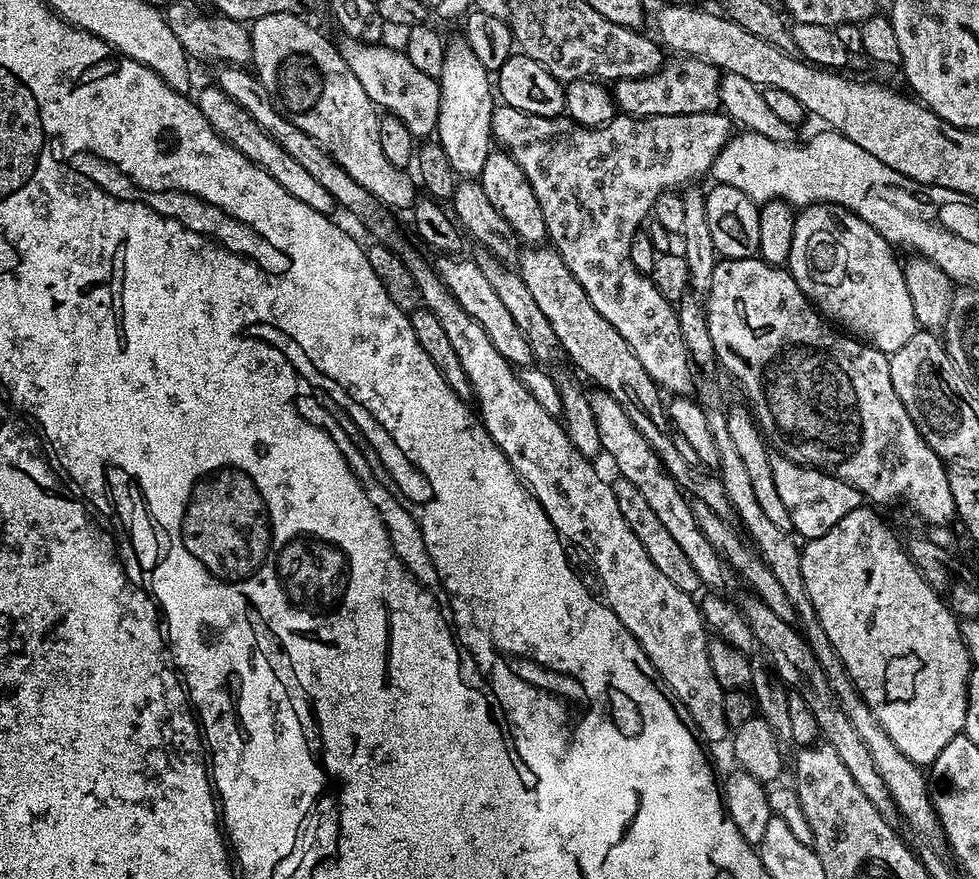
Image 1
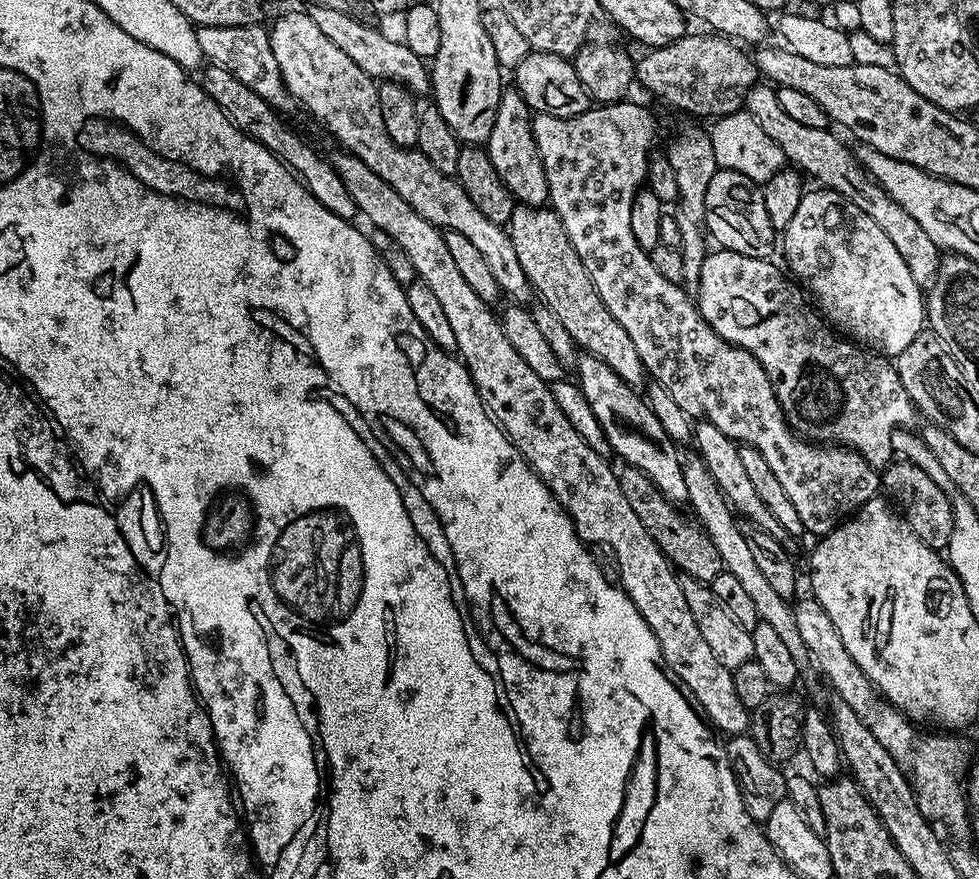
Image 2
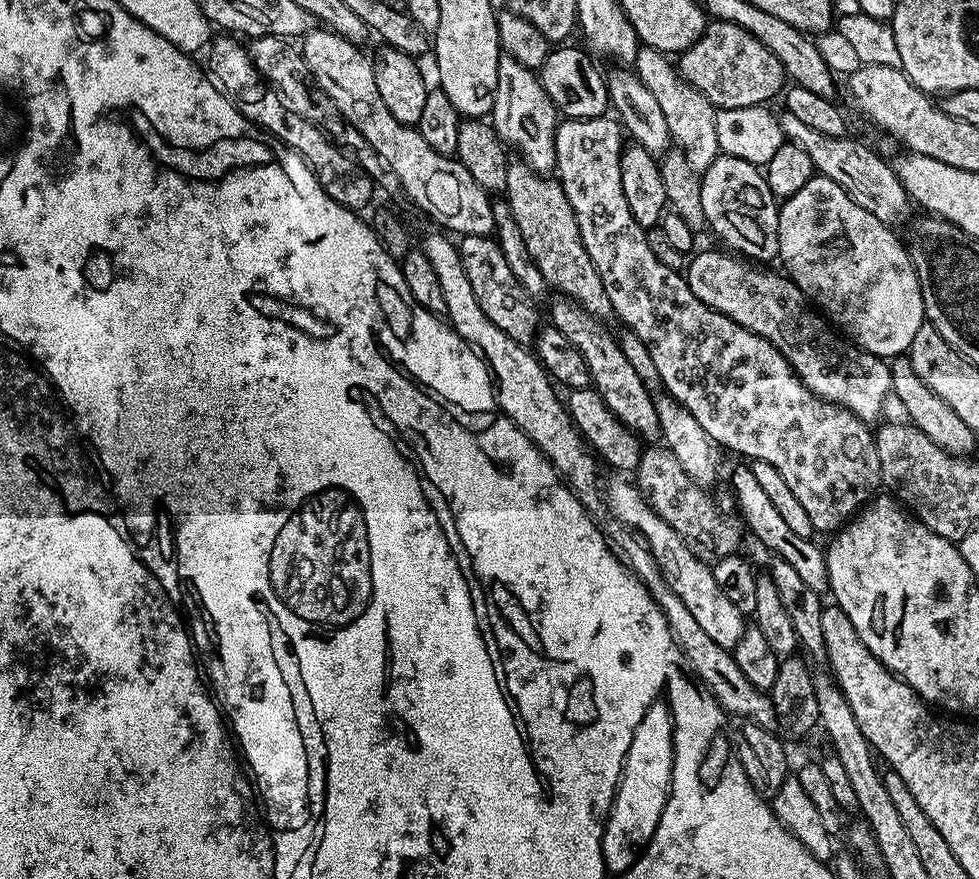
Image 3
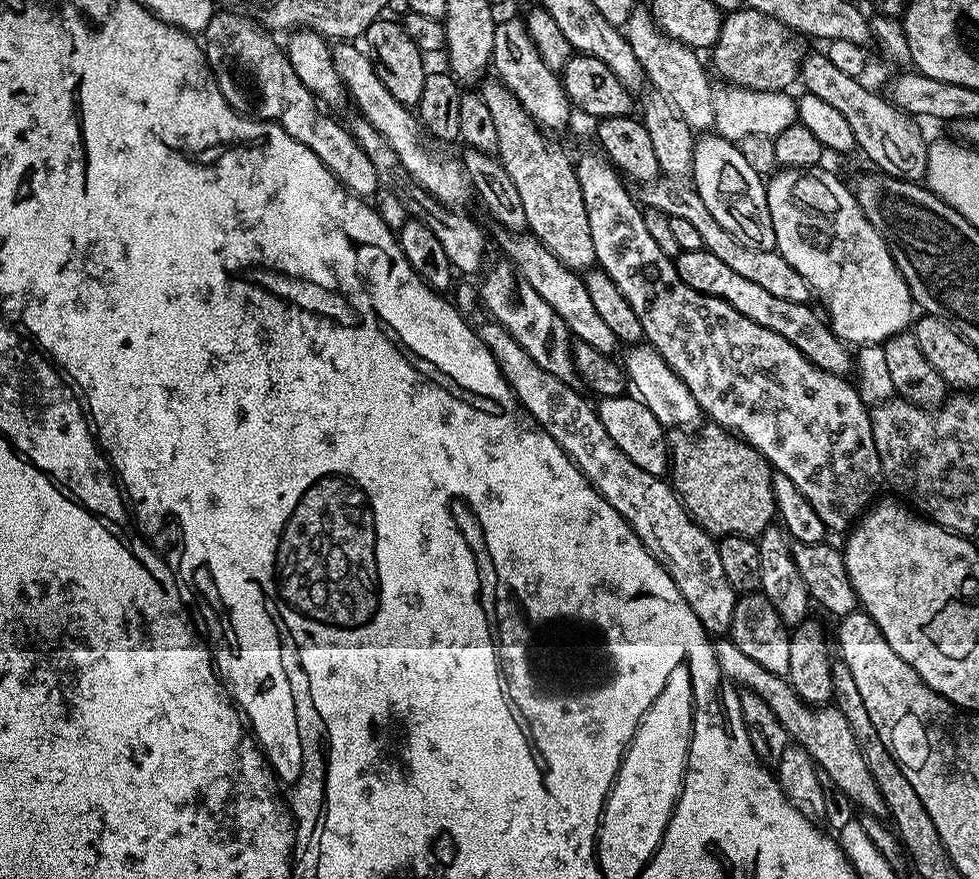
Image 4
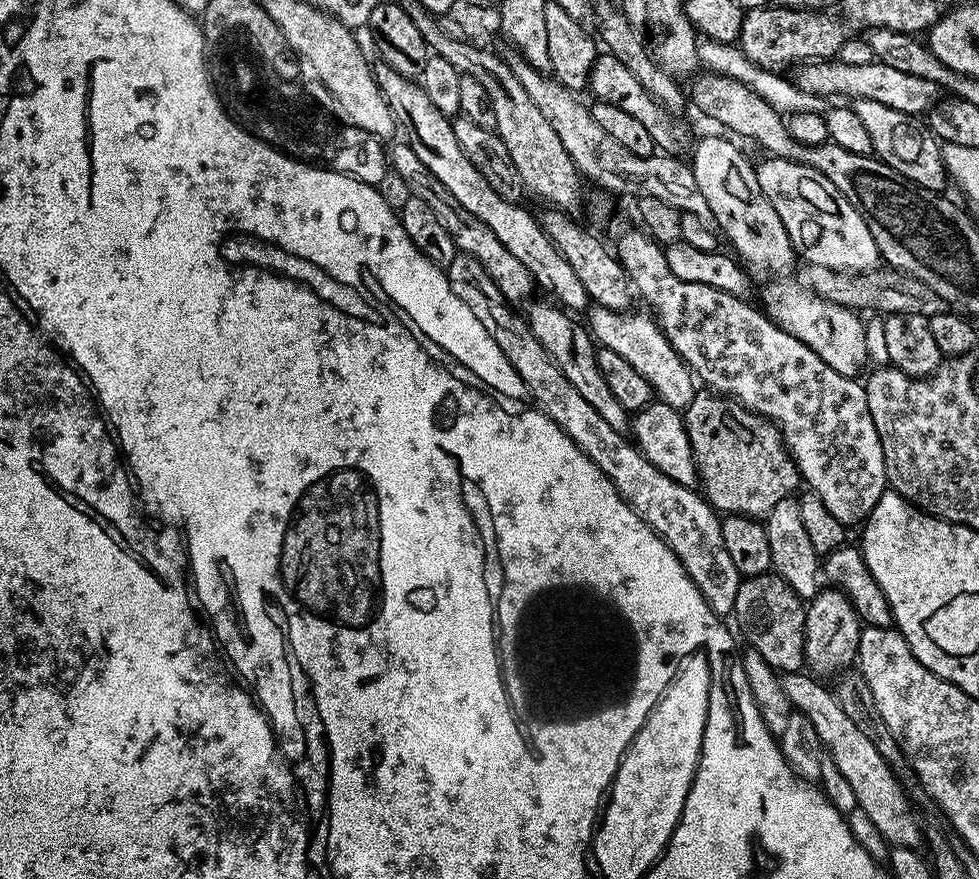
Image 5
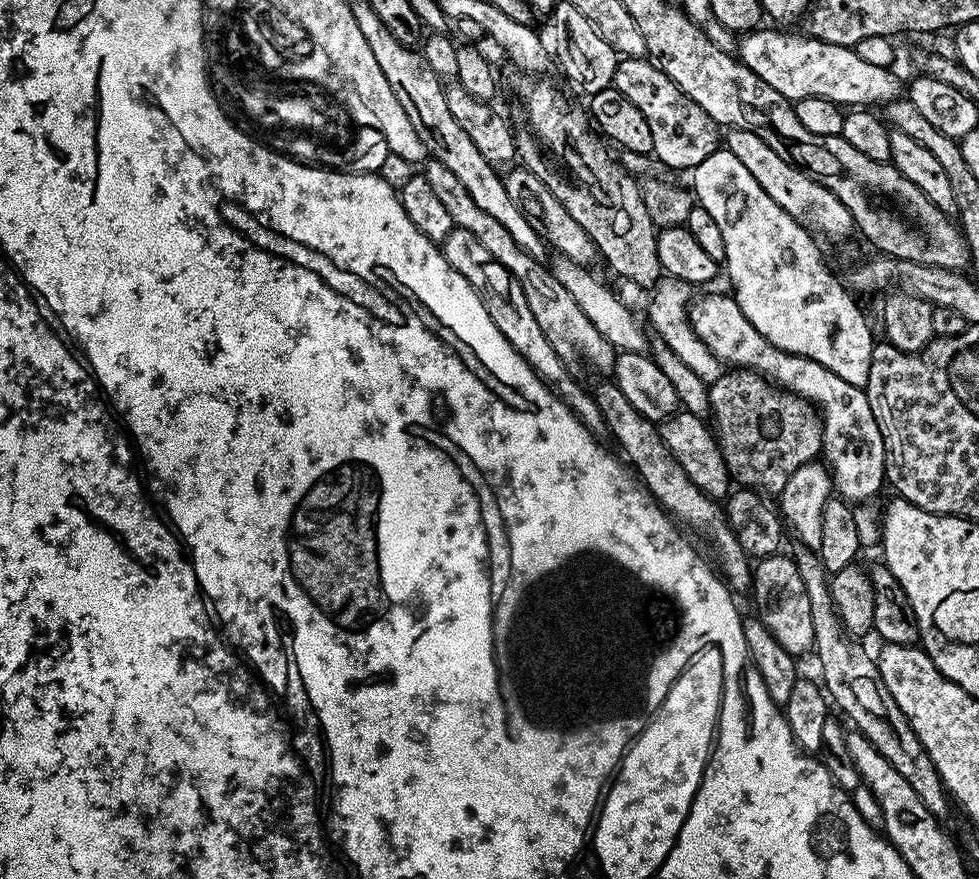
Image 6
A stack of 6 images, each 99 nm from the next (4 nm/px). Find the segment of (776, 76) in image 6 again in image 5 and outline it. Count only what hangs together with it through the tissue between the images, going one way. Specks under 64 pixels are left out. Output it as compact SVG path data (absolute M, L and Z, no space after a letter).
M833 58L805 63L797 72L800 73L794 76L794 83L804 92L814 92L825 98L852 96L853 101L882 102L893 110L902 110L915 117L935 107L942 96L940 85L926 78L914 78L914 74L905 74L902 70L894 70L894 66L879 62L870 66L846 66L839 58Z

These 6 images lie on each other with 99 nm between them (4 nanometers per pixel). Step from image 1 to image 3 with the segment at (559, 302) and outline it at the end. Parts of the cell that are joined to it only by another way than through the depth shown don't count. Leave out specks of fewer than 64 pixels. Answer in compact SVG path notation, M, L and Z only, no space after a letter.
M523 162L509 163L506 174L506 201L513 212L514 221L518 222L526 247L549 289L576 301L597 320L611 321L614 313L610 298L606 298L606 286L602 286L602 278L598 278L598 270L594 270L594 262L590 262L590 254L586 254L586 246L582 246L578 218L570 206L570 198L566 198L562 190L559 179L536 172Z

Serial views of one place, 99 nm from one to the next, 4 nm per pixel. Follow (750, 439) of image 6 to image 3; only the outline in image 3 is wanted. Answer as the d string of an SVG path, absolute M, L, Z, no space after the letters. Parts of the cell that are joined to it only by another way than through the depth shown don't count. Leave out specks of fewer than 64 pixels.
M648 446L640 453L640 464L634 471L634 483L643 496L648 498L648 504L658 513L686 542L686 546L699 560L715 562L733 555L740 544L740 532L720 513L720 508L708 497L709 489L696 484L691 477L684 473L682 463L674 456L667 446Z

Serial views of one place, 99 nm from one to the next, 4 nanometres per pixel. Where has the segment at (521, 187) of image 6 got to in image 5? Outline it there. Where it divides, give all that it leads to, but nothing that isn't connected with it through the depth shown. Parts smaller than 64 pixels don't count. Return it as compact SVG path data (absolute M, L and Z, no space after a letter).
M544 210L548 212L539 213L540 229L550 238L550 242L570 262L574 274L578 274L582 286L586 286L586 294L589 301L595 307L614 310L615 312L629 311L633 306L634 289L632 281L629 280L626 270L616 259L615 251L608 248L592 232L587 232L578 221L572 220L571 215L559 210Z

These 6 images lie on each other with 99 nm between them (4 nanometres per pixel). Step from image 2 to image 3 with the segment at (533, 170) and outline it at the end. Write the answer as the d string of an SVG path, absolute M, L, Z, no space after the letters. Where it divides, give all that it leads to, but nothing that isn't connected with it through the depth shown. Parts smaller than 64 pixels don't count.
M501 55L498 62L498 86L494 90L490 123L509 149L517 148L520 151L519 159L523 163L541 174L555 173L556 107L550 102L546 90L542 90L539 75L509 56Z

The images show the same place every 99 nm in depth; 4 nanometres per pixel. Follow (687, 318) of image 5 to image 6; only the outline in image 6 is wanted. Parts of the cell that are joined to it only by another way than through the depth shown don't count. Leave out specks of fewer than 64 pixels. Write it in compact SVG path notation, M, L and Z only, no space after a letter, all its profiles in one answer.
M731 295L704 296L701 300L693 299L687 309L687 318L691 321L698 339L725 365L757 372L759 376L772 381L783 391L791 392L793 396L801 396L802 399L818 409L824 422L822 460L831 471L832 486L839 499L846 500L853 506L860 506L868 502L871 496L879 494L880 487L885 487L886 484L884 443L882 434L878 430L878 422L874 422L874 410L870 410L868 393L865 389L850 386L850 382L838 378L838 374L826 370L826 366L822 366L810 358L792 356L786 350L780 350L778 346L774 346L765 336L758 334L758 330L754 330L750 318L746 318L746 314L742 314L738 302Z

